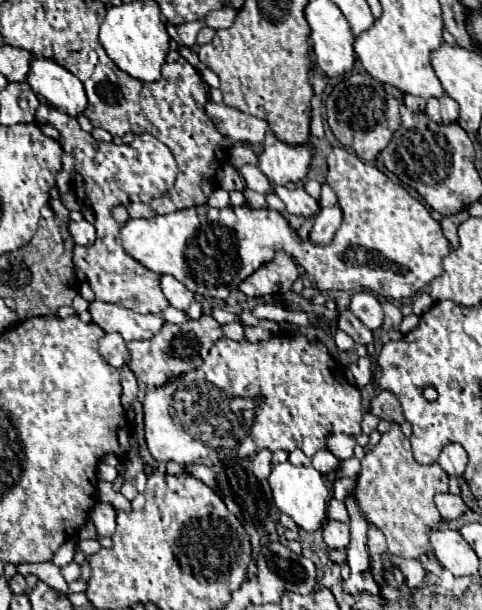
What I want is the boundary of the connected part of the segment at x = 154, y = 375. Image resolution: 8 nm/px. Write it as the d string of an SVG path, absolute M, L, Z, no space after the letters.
M205 313L199 319L189 319L181 325L165 323L163 329L153 339L127 343L129 367L135 373L135 377L139 381L143 381L147 387L161 387L161 385L173 381L175 377L197 369L203 363L205 355L209 353L211 345L219 337L223 337L221 325L211 315L205 315Z

